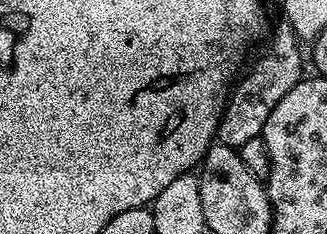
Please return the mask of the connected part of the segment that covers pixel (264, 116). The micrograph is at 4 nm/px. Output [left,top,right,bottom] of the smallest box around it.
[218,22,305,150]

